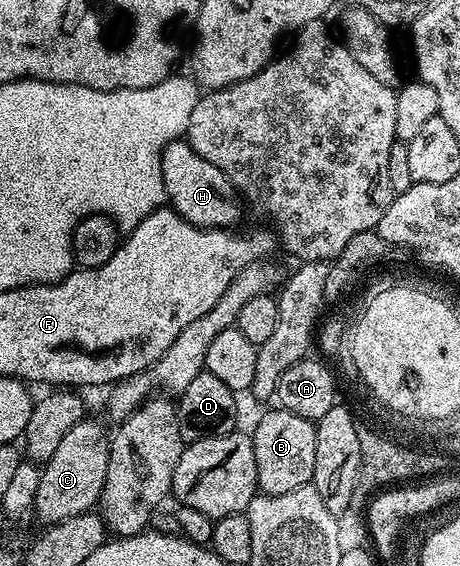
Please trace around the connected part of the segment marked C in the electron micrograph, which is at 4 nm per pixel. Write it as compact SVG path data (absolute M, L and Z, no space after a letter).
M90 419L76 422L76 426L60 438L60 446L56 446L52 458L41 465L40 487L36 490L32 509L32 516L39 520L39 525L49 526L64 522L64 518L76 518L76 514L91 511L102 496L104 478L108 474L110 442L101 422Z

